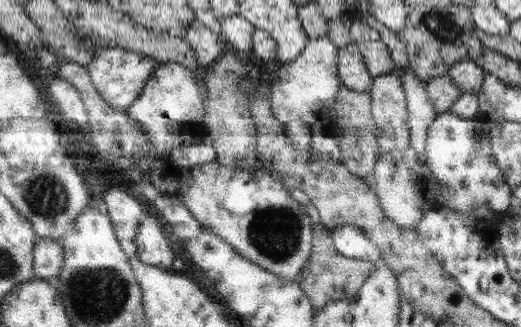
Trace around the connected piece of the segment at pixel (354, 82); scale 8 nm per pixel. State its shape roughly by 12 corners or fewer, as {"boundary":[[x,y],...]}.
{"boundary":[[356,42],[338,49],[342,86],[367,93],[374,77]]}

